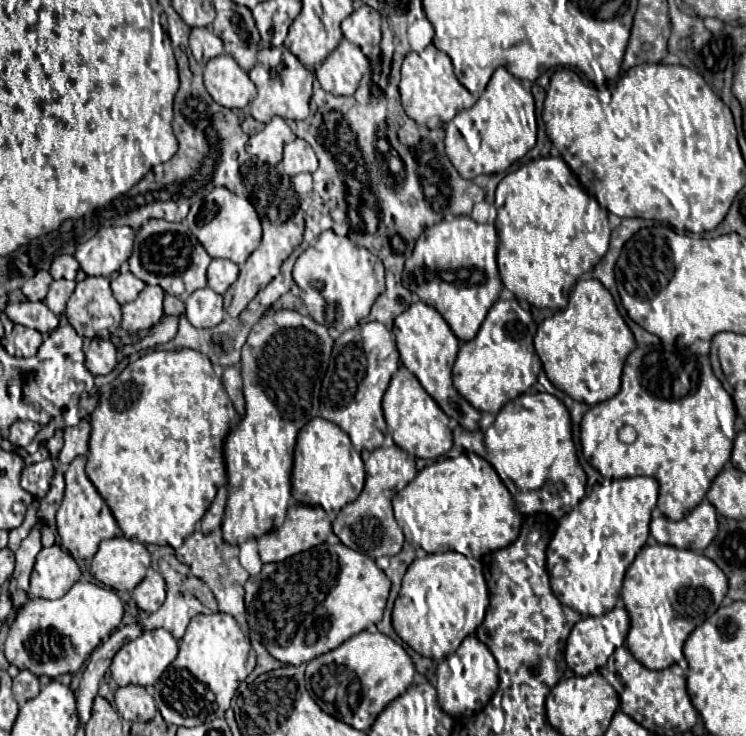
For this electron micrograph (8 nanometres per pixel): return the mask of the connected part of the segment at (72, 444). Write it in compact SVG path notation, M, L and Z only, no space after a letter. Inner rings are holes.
M81 420L77 426L73 428L65 428L63 430L63 438L65 444L59 452L59 464L67 466L73 458L87 454L89 450L89 436L91 436L91 426L87 420Z

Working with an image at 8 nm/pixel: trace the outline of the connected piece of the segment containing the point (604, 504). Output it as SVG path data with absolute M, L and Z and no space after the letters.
M649 476L621 478L611 482L597 482L591 492L559 520L553 540L549 542L546 565L553 594L561 604L573 608L581 616L603 616L619 600L623 576L633 562L635 554L645 546L649 536L651 510L657 504L657 480Z

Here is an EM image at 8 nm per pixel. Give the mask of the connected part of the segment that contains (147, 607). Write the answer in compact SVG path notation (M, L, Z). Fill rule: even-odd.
M149 570L145 580L131 592L131 598L145 612L155 612L165 602L165 580L155 570Z

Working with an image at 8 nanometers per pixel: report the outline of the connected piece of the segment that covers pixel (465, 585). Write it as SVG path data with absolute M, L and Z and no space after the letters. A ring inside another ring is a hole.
M459 552L427 554L425 558L413 560L403 576L403 586L401 586L401 592L393 608L393 628L407 646L411 646L415 652L431 660L447 658L459 648L465 636L475 634L490 604L488 587L481 566L476 567L469 558L465 557Z

